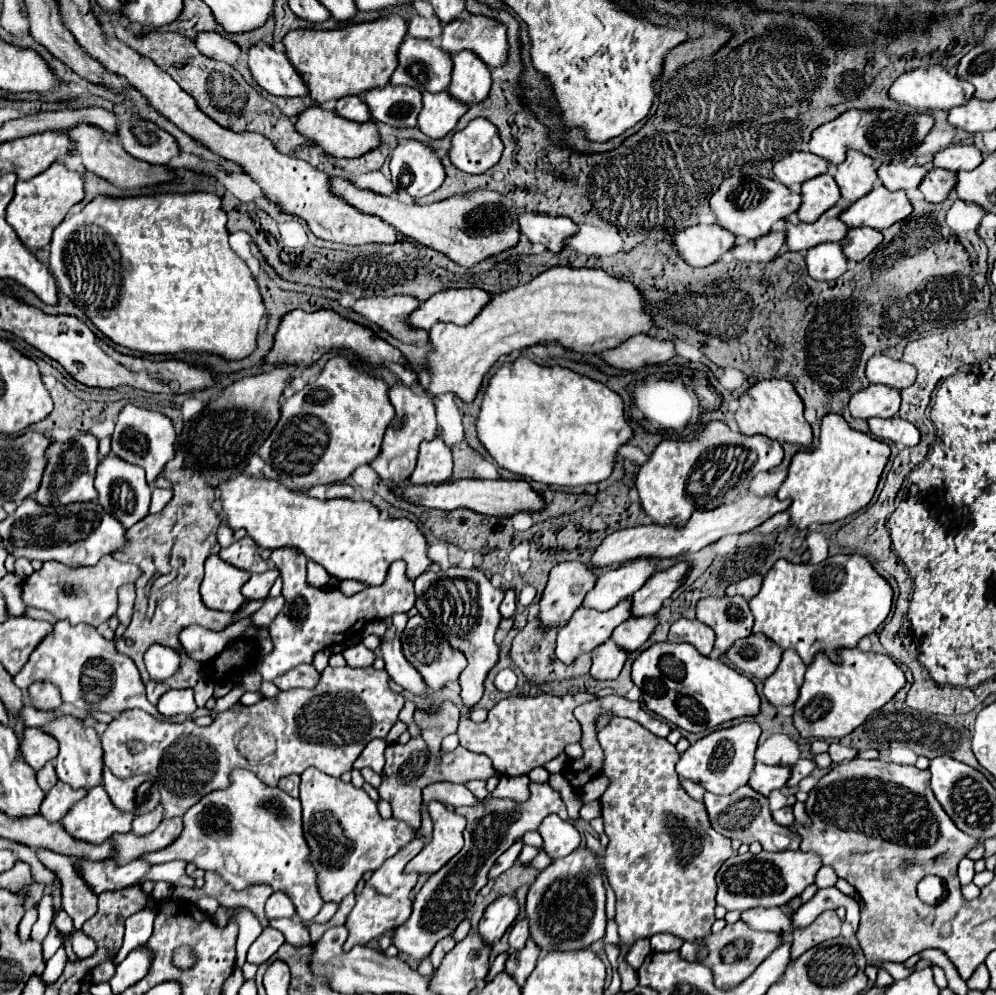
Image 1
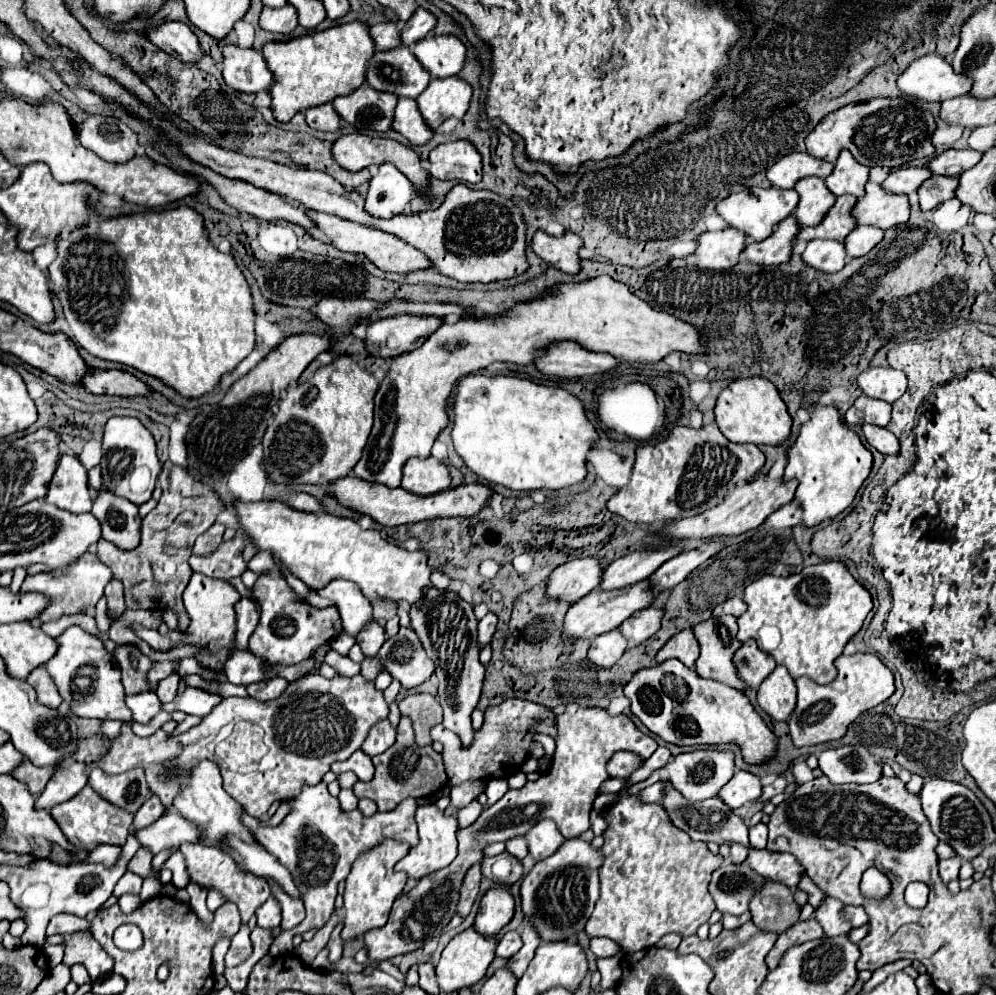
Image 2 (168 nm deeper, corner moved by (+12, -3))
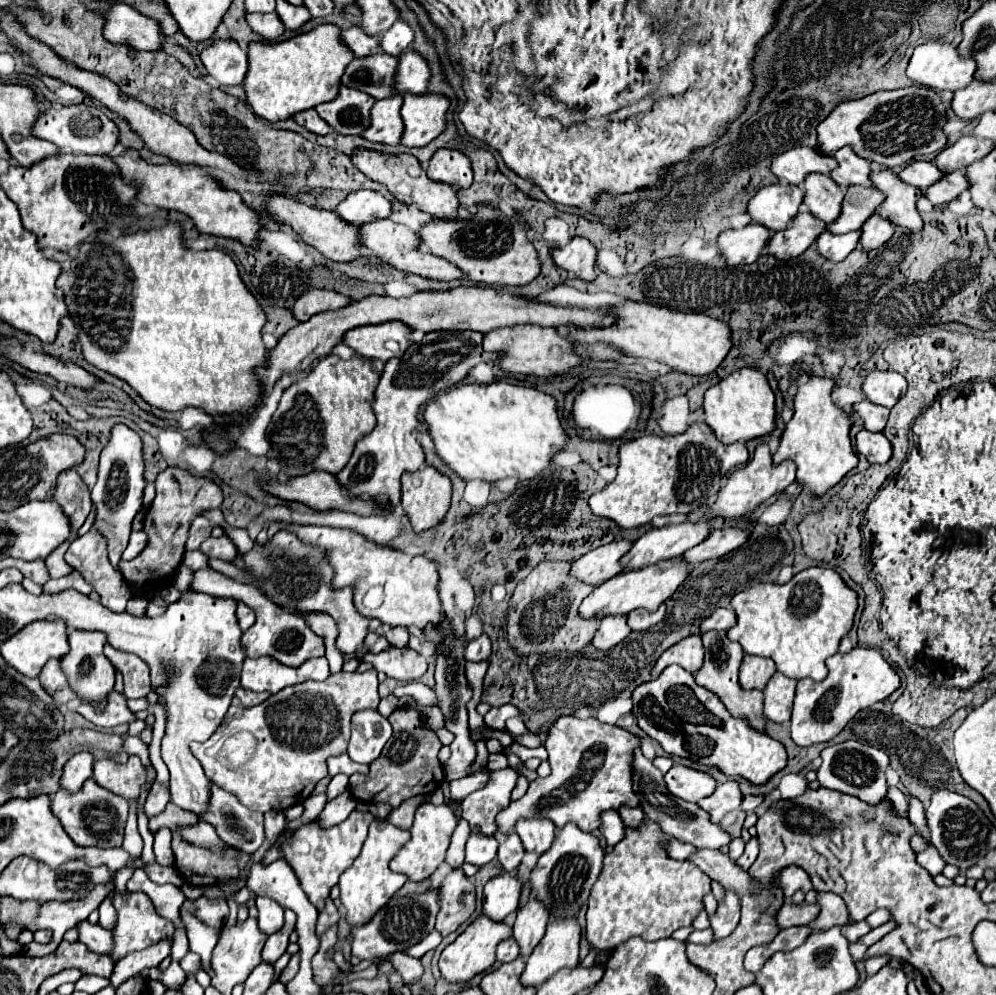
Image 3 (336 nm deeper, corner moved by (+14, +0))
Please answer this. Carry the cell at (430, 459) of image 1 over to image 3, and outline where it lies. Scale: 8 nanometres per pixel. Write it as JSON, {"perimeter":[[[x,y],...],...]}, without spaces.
{"perimeter":[[[432,465],[402,475],[402,507],[408,513],[414,531],[434,527],[450,507],[450,477]]]}

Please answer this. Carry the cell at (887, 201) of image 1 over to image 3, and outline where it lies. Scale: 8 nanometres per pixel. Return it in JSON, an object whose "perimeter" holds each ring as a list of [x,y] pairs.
{"perimeter":[[[890,171],[872,173],[870,181],[884,193],[884,201],[876,209],[878,215],[886,217],[886,221],[890,221],[892,225],[908,227],[910,231],[922,229],[922,219],[916,211],[916,199],[920,197],[920,191],[916,187],[902,183]]]}

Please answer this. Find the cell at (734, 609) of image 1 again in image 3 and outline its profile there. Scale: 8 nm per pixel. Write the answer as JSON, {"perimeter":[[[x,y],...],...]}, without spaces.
{"perimeter":[[[722,631],[702,633],[702,643],[704,643],[704,649],[706,649],[706,657],[704,657],[702,669],[694,675],[696,683],[710,689],[710,691],[714,691],[734,717],[746,717],[754,729],[764,731],[764,721],[766,719],[762,715],[762,699],[764,699],[762,691],[758,691],[758,689],[744,691],[738,683],[738,667],[740,667],[740,661],[744,657],[742,647],[738,643],[730,641],[728,635],[722,633]]]}

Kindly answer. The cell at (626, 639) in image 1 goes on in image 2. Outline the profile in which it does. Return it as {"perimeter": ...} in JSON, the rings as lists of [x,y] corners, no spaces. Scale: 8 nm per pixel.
{"perimeter":[[[650,606],[626,618],[620,624],[620,632],[626,636],[630,644],[642,644],[660,630],[662,618],[664,618],[664,610]]]}

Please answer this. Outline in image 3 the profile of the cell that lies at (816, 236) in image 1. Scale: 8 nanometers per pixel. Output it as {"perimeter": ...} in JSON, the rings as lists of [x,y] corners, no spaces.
{"perimeter":[[[848,187],[840,217],[826,225],[830,233],[848,233],[860,229],[868,217],[874,215],[874,209],[882,203],[882,193],[874,187]]]}

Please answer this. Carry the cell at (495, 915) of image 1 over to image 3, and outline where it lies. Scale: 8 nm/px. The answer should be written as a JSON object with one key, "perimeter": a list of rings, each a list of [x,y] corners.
{"perimeter":[[[500,873],[484,885],[484,915],[494,921],[504,921],[518,909],[522,883],[512,873]]]}

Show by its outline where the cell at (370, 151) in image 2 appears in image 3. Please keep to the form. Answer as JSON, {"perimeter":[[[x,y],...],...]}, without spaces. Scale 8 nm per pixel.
{"perimeter":[[[358,147],[350,155],[354,165],[370,179],[380,181],[388,187],[388,191],[404,203],[416,203],[422,211],[430,213],[432,217],[454,217],[458,215],[458,199],[456,189],[450,189],[450,185],[442,185],[442,181],[432,181],[426,171],[420,167],[418,159],[414,155],[402,153],[402,155],[386,155],[380,151]]]}

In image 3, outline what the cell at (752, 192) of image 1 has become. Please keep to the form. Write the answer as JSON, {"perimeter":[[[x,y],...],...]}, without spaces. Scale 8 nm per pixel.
{"perimeter":[[[768,185],[762,187],[750,201],[748,201],[748,215],[754,223],[764,225],[770,229],[770,233],[786,229],[786,225],[792,221],[792,217],[798,213],[798,207],[802,203],[802,189],[794,185]]]}

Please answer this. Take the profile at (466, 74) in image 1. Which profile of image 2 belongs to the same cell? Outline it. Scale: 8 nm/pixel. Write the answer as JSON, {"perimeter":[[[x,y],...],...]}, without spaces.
{"perimeter":[[[458,76],[430,80],[428,88],[416,98],[418,110],[428,128],[436,130],[446,118],[462,118],[468,110],[472,88]]]}

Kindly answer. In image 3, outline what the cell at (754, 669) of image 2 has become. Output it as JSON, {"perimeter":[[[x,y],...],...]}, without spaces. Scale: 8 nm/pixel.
{"perimeter":[[[744,655],[740,665],[740,683],[742,689],[764,689],[768,679],[776,673],[774,661],[768,657],[750,657]]]}

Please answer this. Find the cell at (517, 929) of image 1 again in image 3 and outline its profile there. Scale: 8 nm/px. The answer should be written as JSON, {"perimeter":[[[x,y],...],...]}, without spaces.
{"perimeter":[[[508,937],[508,939],[504,939],[504,941],[498,943],[498,947],[496,947],[496,959],[500,963],[514,961],[516,957],[518,957],[518,943],[512,937]]]}

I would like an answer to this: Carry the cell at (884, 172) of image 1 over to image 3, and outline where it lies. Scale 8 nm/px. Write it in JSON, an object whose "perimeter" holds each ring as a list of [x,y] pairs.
{"perimeter":[[[914,161],[914,163],[906,165],[906,167],[898,173],[898,177],[900,177],[902,181],[906,181],[908,185],[914,185],[916,189],[922,189],[922,191],[924,191],[926,187],[930,187],[930,185],[934,185],[938,179],[942,179],[944,173],[938,171],[936,165],[930,163],[930,161]]]}

